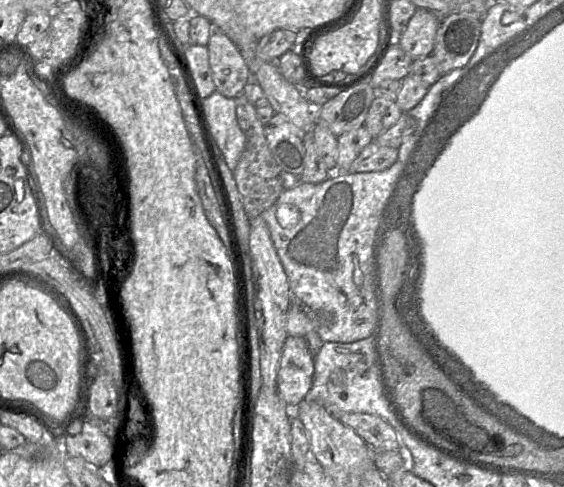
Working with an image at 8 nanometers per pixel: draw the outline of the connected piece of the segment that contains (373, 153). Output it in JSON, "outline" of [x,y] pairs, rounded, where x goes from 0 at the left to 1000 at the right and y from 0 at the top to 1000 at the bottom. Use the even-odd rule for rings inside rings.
{"outline":[[[661,287],[624,333],[617,353],[667,353],[691,345],[706,326],[706,306],[677,300]]]}

